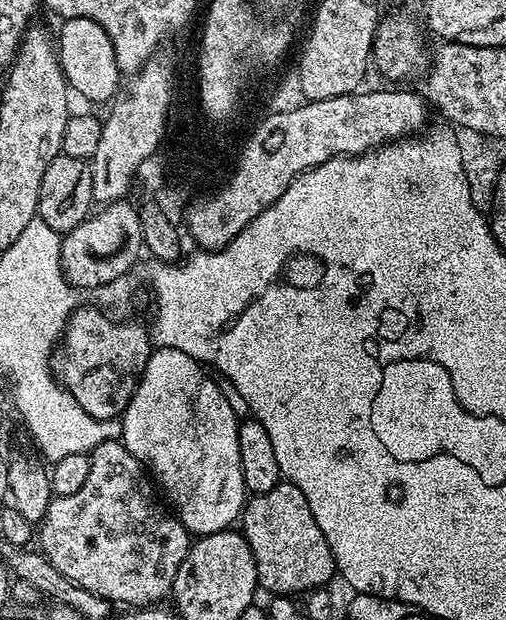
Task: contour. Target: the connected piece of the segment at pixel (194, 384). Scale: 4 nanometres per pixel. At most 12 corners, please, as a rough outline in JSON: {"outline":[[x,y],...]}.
{"outline":[[156,347],[124,446],[189,534],[246,504],[240,421],[186,351]]}

